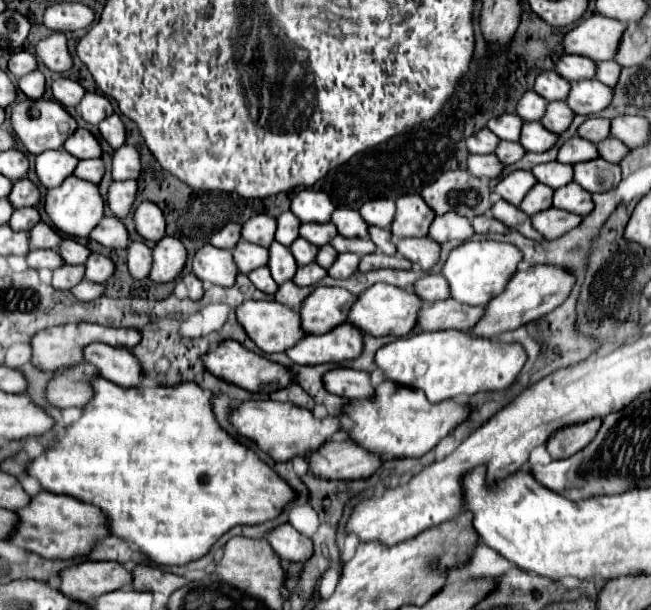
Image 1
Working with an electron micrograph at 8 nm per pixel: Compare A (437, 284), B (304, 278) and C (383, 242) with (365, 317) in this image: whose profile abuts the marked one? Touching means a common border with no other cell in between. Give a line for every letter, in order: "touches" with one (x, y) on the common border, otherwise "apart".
A: touches (417, 296)
B: apart
C: apart

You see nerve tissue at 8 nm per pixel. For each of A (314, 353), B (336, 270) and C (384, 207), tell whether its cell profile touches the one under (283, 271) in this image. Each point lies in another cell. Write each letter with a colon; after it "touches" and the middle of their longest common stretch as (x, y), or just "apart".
A: apart
B: apart
C: apart

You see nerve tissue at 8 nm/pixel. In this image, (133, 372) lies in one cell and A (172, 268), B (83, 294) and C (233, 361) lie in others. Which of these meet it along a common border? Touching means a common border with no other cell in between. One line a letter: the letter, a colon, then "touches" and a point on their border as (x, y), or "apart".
A: apart
B: apart
C: apart

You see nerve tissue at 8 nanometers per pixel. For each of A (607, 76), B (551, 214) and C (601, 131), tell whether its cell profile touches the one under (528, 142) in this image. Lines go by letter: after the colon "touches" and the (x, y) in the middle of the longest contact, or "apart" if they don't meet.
A: apart
B: apart
C: apart

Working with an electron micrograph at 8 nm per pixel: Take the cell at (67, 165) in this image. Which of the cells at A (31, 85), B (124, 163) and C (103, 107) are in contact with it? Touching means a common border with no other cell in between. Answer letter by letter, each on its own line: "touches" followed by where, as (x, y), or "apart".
A: apart
B: apart
C: apart

